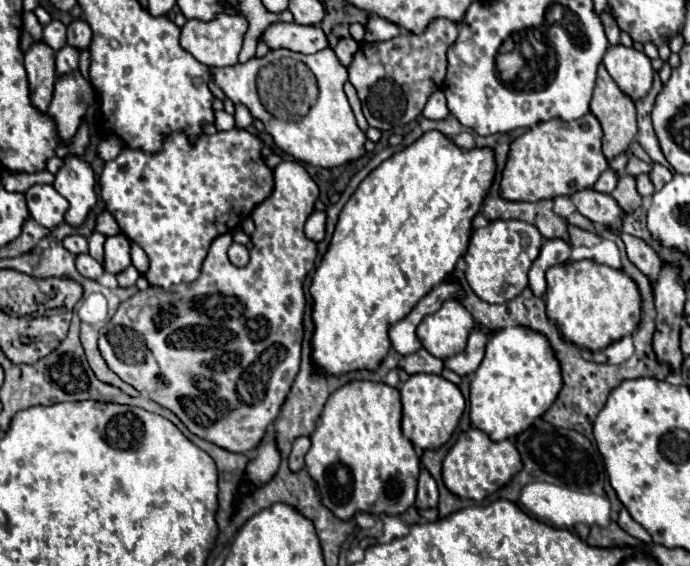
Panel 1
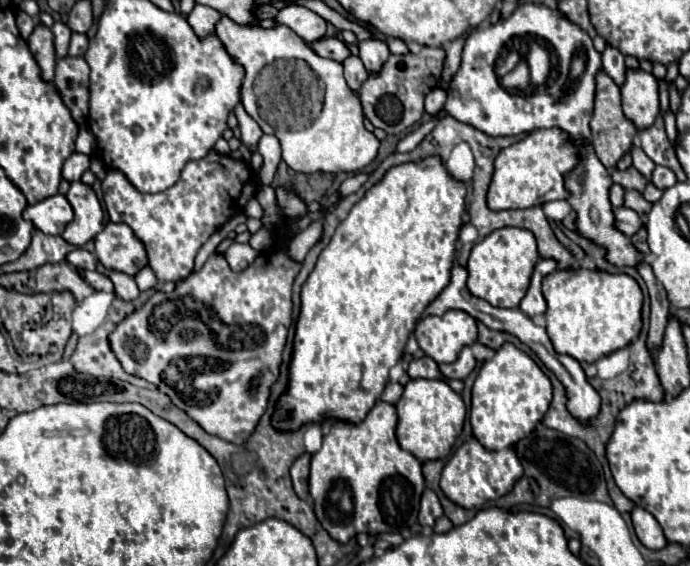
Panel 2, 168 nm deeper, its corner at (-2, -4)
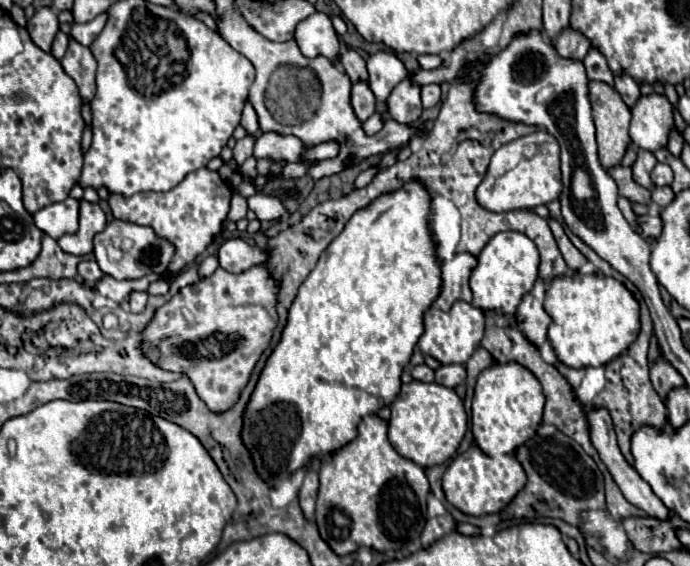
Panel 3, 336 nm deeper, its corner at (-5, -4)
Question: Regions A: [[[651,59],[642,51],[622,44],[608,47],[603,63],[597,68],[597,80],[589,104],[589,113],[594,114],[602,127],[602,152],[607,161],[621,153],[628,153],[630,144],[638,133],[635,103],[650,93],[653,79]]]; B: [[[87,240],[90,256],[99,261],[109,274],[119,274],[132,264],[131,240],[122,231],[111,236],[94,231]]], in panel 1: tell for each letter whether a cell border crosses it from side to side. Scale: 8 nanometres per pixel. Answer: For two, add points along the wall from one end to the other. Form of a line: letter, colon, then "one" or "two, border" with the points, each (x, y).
A: two, border (603, 62), (605, 69), (615, 84), (635, 102)
B: two, border (106, 236), (102, 244), (103, 264)

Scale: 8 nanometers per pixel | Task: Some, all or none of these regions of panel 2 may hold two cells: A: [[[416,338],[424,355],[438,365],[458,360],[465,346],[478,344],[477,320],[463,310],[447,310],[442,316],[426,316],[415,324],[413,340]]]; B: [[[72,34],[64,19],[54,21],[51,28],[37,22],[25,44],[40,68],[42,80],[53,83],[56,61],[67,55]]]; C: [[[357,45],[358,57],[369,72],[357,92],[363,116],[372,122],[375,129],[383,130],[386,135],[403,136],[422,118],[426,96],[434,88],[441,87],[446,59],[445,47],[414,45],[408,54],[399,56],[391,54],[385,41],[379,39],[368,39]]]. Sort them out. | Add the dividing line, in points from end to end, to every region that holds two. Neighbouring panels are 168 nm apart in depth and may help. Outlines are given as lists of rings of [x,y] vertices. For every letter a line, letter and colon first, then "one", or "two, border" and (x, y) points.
A: one
B: two, border (51, 28), (53, 44), (56, 59)
C: two, border (390, 53), (376, 71), (369, 73)

